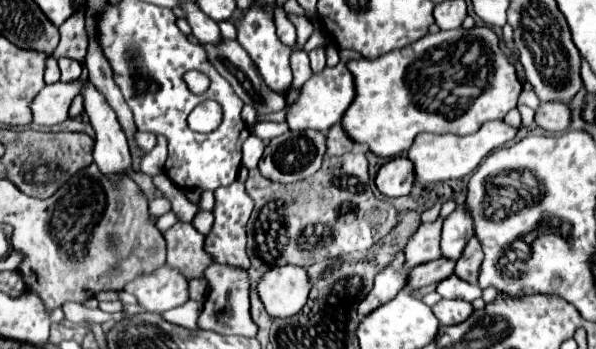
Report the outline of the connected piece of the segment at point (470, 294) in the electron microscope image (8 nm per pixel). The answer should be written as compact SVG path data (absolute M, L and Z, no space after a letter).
M450 275L448 279L440 281L436 291L444 297L444 299L464 299L464 301L474 301L476 297L482 295L482 289L478 285L470 285L466 281L462 281L456 275Z

